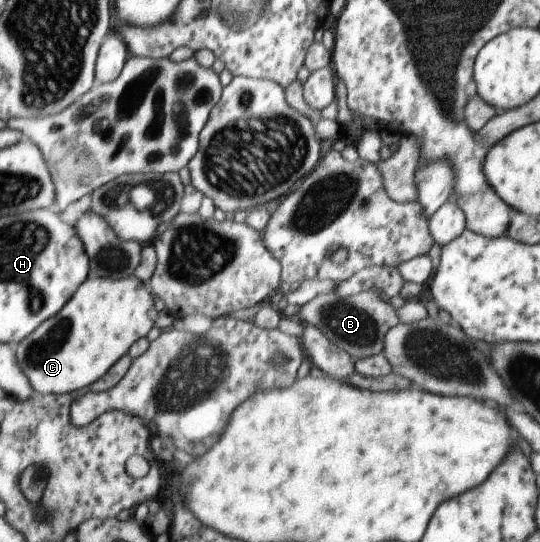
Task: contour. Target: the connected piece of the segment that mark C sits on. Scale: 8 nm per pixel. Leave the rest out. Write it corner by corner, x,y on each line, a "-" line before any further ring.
136,276
119,279
87,278
57,316
42,323
29,337
16,345
19,365
27,374
32,388
47,395
70,394
81,392
101,380
138,340
147,337
147,331
155,319
153,295
147,291
148,287

